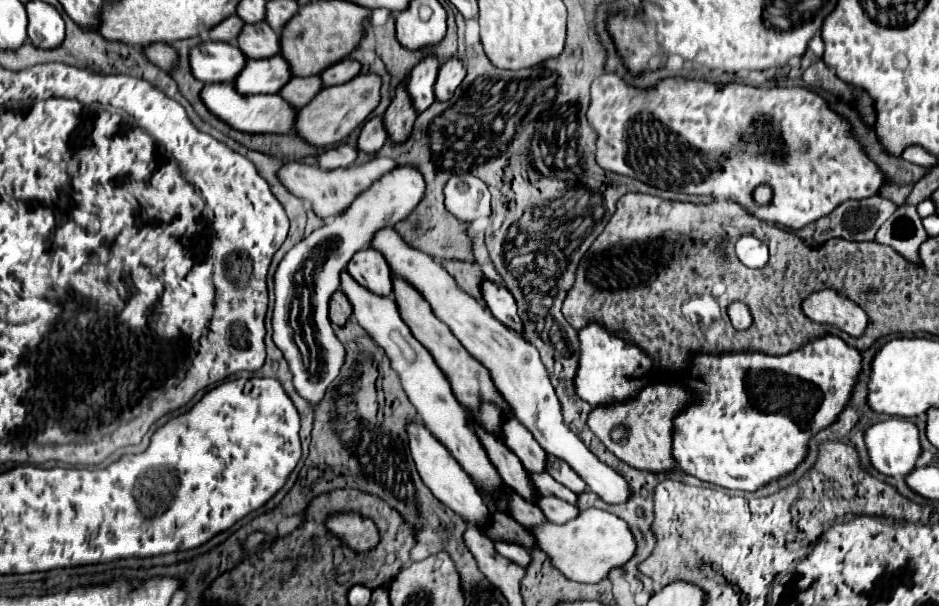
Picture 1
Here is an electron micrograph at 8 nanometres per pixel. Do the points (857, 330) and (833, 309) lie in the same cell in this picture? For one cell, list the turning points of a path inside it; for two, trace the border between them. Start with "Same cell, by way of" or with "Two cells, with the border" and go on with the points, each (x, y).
Same cell, by way of (846, 315)

